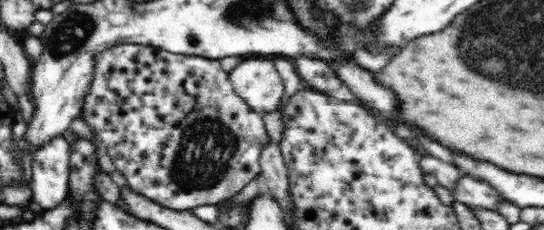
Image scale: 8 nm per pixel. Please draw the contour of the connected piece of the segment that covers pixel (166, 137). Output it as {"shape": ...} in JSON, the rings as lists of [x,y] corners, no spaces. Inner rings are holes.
{"shape":[[[120,42],[97,53],[93,57],[92,81],[88,85],[88,93],[82,97],[83,119],[93,129],[95,136],[104,143],[108,155],[116,169],[126,178],[127,185],[134,192],[144,195],[146,198],[159,203],[160,205],[176,209],[192,210],[200,205],[217,205],[222,201],[232,198],[240,192],[254,177],[260,175],[261,167],[259,157],[262,148],[270,141],[264,127],[262,114],[255,112],[244,100],[234,91],[229,73],[220,66],[220,60],[197,57],[196,55],[171,53],[164,49],[158,49],[146,45],[133,45],[133,43]]]}

